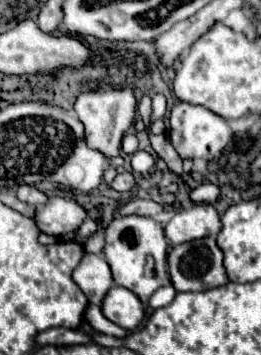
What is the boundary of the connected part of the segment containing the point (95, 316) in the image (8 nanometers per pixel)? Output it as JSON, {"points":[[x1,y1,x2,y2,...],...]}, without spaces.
{"points":[[88,304,84,318,90,322,90,326,92,326,96,332,110,334,110,336,116,336,116,338,124,338,124,336,126,336,126,330,120,328,120,326,116,326,116,324,112,324,110,320,106,320,104,314,100,312,100,308,94,306,94,304]]}

